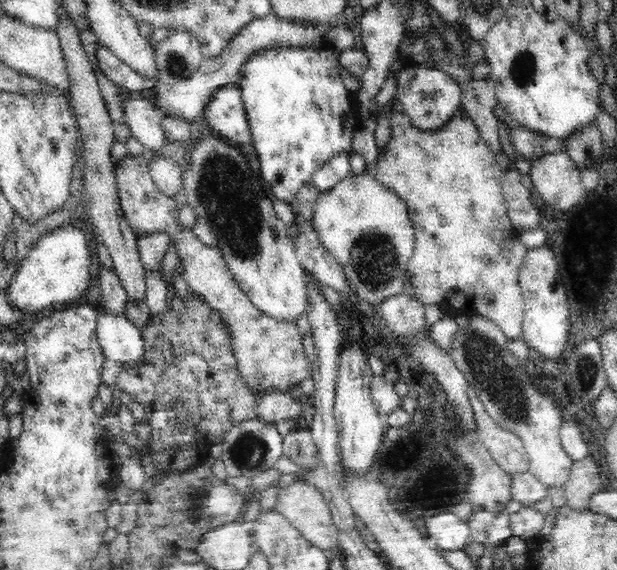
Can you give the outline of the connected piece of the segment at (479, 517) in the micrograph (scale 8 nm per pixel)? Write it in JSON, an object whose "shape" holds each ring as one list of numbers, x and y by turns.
{"shape":[[512,499,504,511,497,514,485,512,483,509,473,512,467,522,471,539,481,543,487,549,506,544,506,539,512,537,510,514,517,512,521,506,520,502]]}

